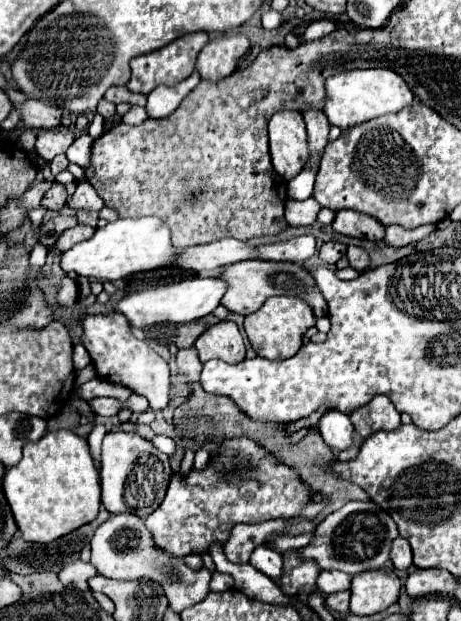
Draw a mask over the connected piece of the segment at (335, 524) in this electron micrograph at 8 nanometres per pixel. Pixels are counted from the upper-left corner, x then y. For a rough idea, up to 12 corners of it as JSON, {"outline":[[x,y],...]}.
{"outline":[[349,501],[297,551],[347,575],[387,567],[397,525]]}

